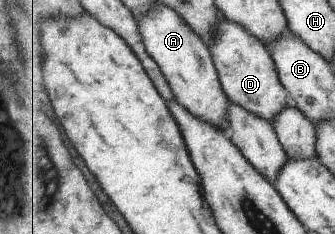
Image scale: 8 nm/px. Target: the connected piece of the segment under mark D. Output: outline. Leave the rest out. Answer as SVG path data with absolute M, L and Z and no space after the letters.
M222 18L214 33L210 49L218 75L228 98L250 113L274 123L274 119L291 103L289 94L282 86L270 49L258 37L254 37L244 25Z

